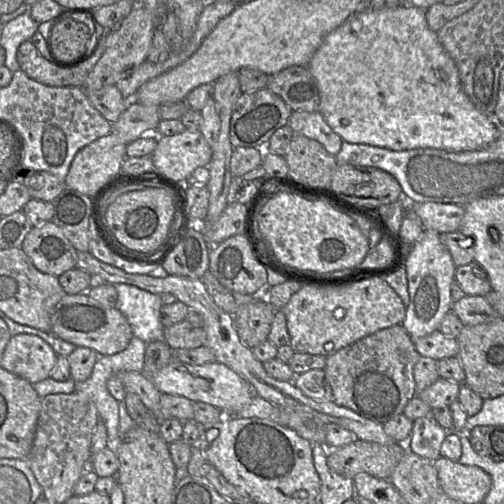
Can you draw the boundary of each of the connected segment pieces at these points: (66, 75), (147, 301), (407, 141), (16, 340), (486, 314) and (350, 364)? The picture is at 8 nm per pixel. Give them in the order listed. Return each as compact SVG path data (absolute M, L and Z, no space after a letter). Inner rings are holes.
M122 20L110 29L105 29L99 36L99 43L92 55L82 64L73 68L60 68L42 57L30 40L20 44L16 59L20 70L31 79L51 87L82 87L87 77L106 48L106 37L111 31L120 28Z
M113 284L118 293L116 308L128 320L133 336L145 343L164 340L164 325L160 319L160 295L129 284Z
M402 4L399 7L391 9L356 11L350 15L342 25L326 35L308 66L303 66L308 68L317 82L319 91L318 111L324 117L329 127L339 135L343 141L352 144L377 146L394 151L434 148L448 152L464 152L483 149L497 139L497 124L491 116L477 110L465 94L456 64L443 48L437 33L429 29L425 14L425 9L417 8L409 4Z
M18 334L9 340L1 367L35 384L50 377L58 355L38 336Z
M466 295L452 304L452 311L464 326L487 323L500 316L483 296Z
M401 324L381 329L341 348L326 357L324 367L333 402L384 425L402 414L407 403L416 396L414 366L419 357L413 338Z

